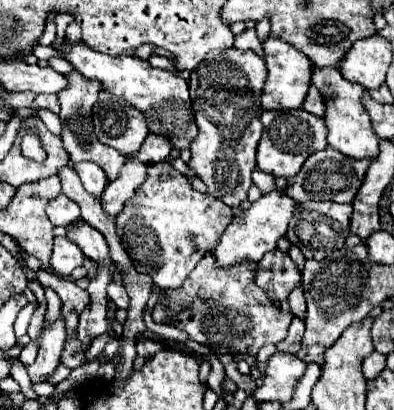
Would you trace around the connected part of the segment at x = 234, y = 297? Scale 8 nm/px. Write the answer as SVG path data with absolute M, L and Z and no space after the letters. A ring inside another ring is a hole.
M206 254L192 274L174 290L166 290L170 302L190 304L182 314L164 310L160 304L154 308L154 322L164 324L166 320L180 320L178 328L188 332L190 340L212 348L216 354L252 354L256 356L264 344L278 344L286 338L292 314L284 314L278 306L268 302L264 290L254 286L254 266L256 262L234 264L232 268L218 268L212 254ZM210 302L210 306L206 306Z

